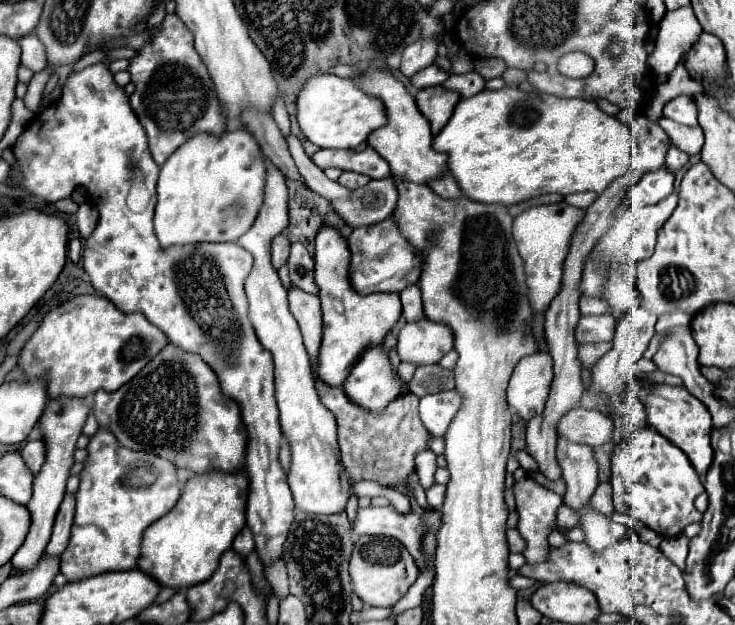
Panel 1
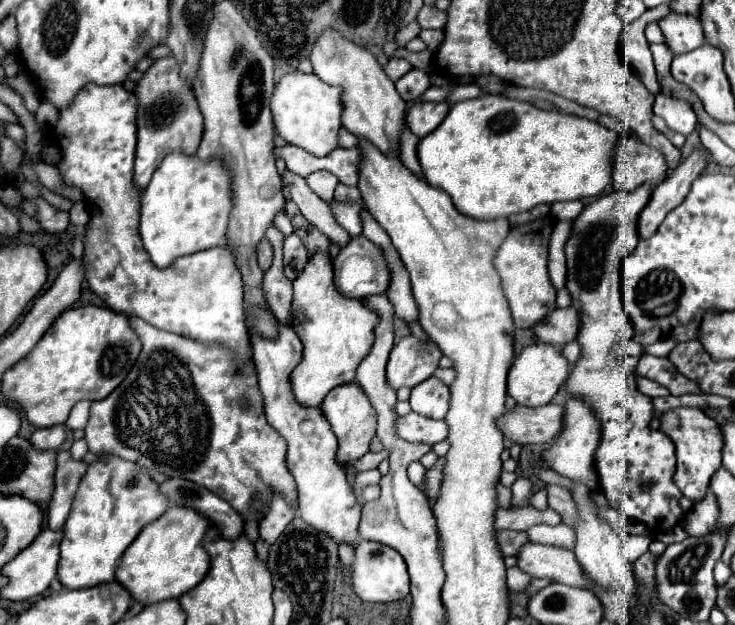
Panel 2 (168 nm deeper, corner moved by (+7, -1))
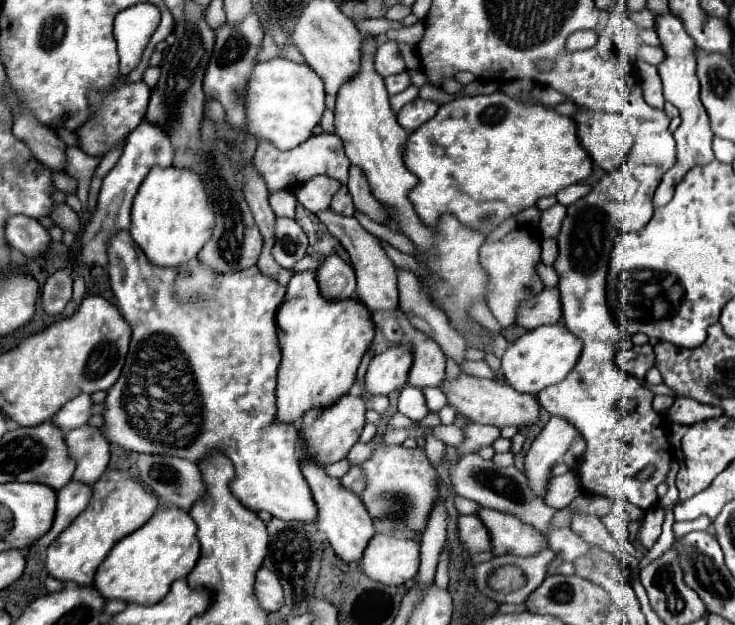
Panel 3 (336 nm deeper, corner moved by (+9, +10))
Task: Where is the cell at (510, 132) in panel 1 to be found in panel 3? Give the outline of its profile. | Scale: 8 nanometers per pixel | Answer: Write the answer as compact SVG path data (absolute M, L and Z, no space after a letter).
M497 89L495 93L491 95L475 95L475 97L455 97L453 101L445 103L439 107L437 115L433 119L429 119L425 125L421 125L421 129L415 129L407 141L405 141L405 147L403 147L403 153L405 153L405 167L417 175L419 183L417 187L413 187L413 191L407 195L407 199L411 201L415 213L419 215L419 219L423 221L423 225L427 227L433 227L437 225L439 217L449 213L453 217L457 217L461 221L461 225L469 227L469 229L475 229L483 235L489 235L493 229L497 229L505 219L517 215L519 211L527 209L527 207L533 207L541 197L549 197L549 195L555 195L557 191L569 187L569 185L575 185L575 183L581 183L585 181L589 175L591 175L591 169L593 169L593 161L589 159L589 155L585 153L585 149L581 147L579 139L577 139L577 127L573 123L571 117L567 115L559 115L551 109L545 109L541 105L523 105L519 101L515 101L513 97L505 95L501 89Z

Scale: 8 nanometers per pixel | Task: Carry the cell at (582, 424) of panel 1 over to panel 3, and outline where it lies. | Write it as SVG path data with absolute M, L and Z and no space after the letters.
M459 373L453 381L443 381L439 389L445 393L447 403L463 417L471 419L473 423L485 423L485 425L495 425L495 427L529 427L537 421L539 417L539 403L537 397L517 393L509 383L493 381L493 379L481 379L481 377L471 377L465 373Z

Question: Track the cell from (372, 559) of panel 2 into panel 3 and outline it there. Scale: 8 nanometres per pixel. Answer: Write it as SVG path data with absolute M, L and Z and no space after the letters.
M377 533L365 549L361 567L363 567L365 575L373 577L375 581L381 581L385 585L403 585L405 581L413 579L419 571L419 541Z

